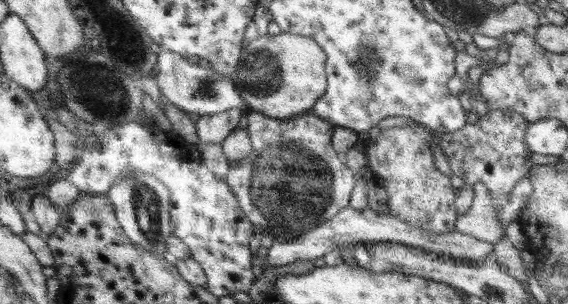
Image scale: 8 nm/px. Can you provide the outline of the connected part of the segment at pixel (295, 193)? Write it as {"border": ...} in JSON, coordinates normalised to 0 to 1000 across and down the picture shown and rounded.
{"border":[[[438,365],[435,378],[435,431],[445,497],[437,516],[408,536],[394,592],[433,717],[451,737],[451,750],[463,750],[463,770],[482,776],[484,796],[516,793],[614,678],[629,576],[599,533],[586,490],[583,454],[592,418],[586,405],[549,365],[507,391],[481,391],[454,365]]]}

